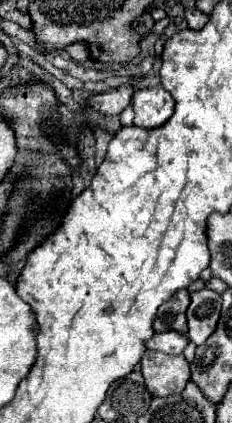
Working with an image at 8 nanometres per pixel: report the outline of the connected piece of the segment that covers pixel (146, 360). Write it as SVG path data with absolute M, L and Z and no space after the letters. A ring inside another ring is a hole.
M146 350L140 360L140 370L144 374L146 388L152 396L172 396L180 394L190 380L190 368L186 358L160 354Z

